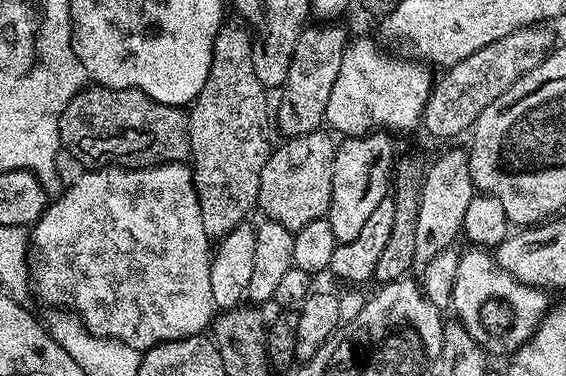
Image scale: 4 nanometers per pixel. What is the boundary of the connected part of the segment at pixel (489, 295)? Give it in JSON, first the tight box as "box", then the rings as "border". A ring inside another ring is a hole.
{"box":[452,246,547,357],"border":[[[474,246],[469,250],[471,252],[463,251],[458,258],[452,312],[458,315],[455,316],[457,321],[481,348],[503,357],[513,354],[530,339],[546,315],[547,293],[533,284],[521,284],[509,272],[502,271],[487,249]]]}

